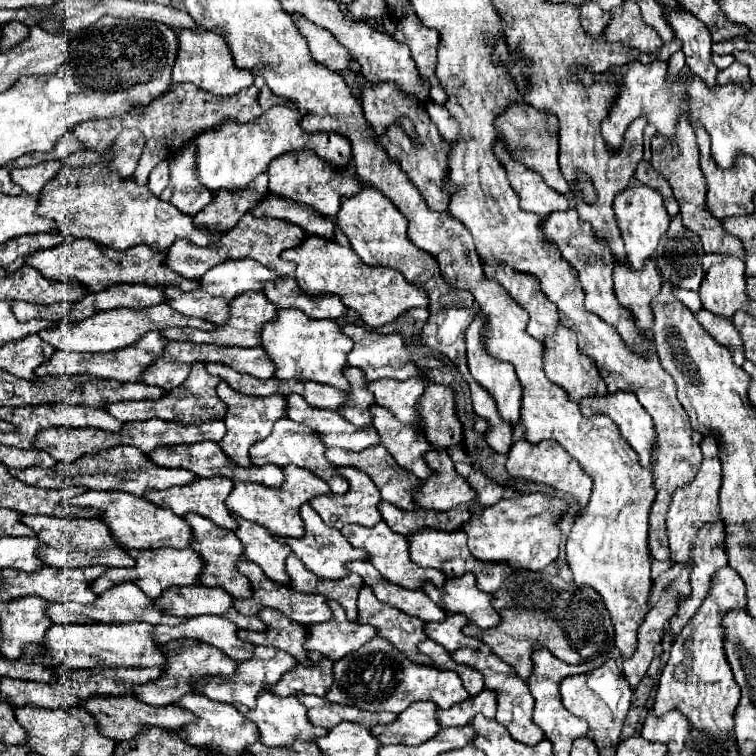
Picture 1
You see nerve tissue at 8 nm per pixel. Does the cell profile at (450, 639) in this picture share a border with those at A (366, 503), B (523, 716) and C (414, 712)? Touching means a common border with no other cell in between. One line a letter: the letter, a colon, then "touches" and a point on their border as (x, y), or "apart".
A: apart
B: touches (468, 647)
C: apart

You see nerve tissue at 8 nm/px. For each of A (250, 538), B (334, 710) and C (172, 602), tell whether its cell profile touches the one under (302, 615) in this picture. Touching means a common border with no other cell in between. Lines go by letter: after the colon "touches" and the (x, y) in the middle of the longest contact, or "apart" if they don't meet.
A: touches (266, 575)
B: apart
C: touches (240, 612)

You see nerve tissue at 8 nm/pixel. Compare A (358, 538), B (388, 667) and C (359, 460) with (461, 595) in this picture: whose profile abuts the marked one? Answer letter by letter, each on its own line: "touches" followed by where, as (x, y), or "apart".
A: touches (434, 586)
B: apart
C: apart

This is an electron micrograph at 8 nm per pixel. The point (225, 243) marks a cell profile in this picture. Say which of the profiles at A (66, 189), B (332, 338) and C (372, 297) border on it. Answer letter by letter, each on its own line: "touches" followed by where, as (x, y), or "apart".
A: touches (194, 243)
B: apart
C: touches (294, 247)

